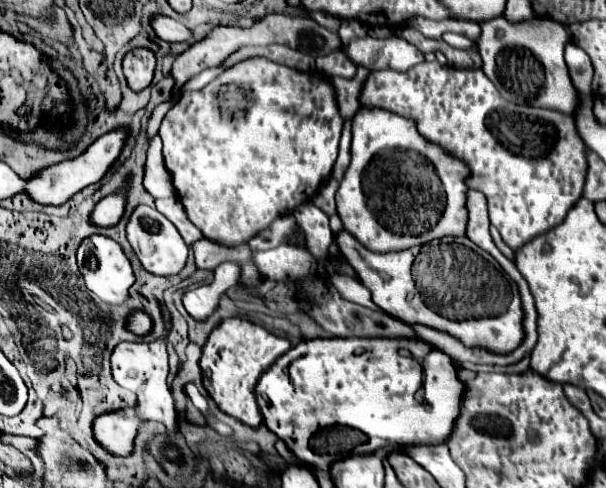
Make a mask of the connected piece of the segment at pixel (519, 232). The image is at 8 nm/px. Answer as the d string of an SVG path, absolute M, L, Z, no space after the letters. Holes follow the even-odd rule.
M423 61L411 67L411 71L403 73L393 69L371 71L361 91L361 105L383 107L397 115L415 119L421 135L439 143L453 155L459 155L459 159L463 159L471 167L469 187L483 191L487 195L491 225L497 227L503 241L513 251L521 249L537 235L555 229L583 193L587 161L585 161L585 143L577 133L575 121L559 111L507 103L505 99L501 99L499 91L481 69L455 69L449 65L441 67L437 61L433 63ZM507 145L543 145L545 151L543 155L527 157L523 153L511 151Z

